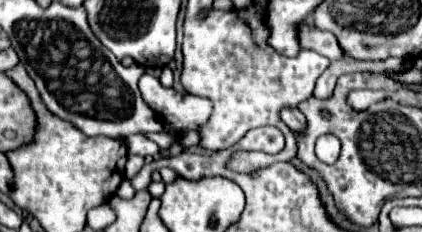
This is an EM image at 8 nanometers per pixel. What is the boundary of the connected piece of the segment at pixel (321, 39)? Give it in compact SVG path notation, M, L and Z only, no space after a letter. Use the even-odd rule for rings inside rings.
M300 24L298 26L298 42L300 42L300 48L314 50L314 52L330 58L330 60L340 60L342 58L342 50L340 50L334 34L318 30L316 26Z

